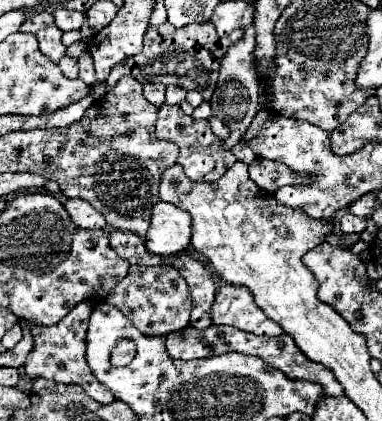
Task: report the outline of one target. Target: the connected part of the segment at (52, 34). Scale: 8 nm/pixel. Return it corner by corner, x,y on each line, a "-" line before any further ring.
43,27
37,31
39,39
39,51
53,63
59,63
59,59
65,55
65,45
61,41
63,31
59,27

